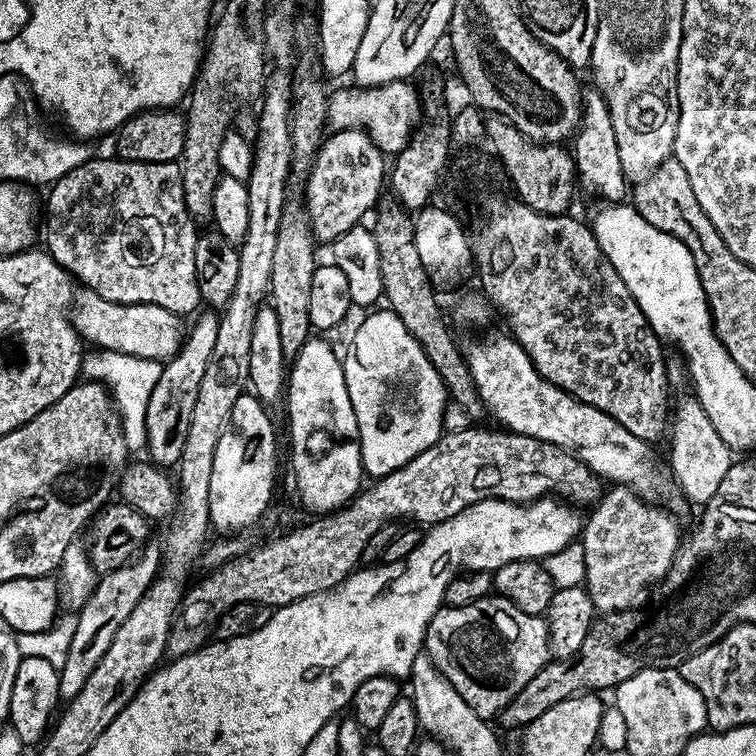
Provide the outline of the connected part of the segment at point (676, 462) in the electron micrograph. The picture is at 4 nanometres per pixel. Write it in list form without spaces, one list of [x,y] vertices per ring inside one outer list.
[[[695,398],[682,401],[677,408],[675,405],[670,436],[671,432],[672,464],[670,463],[670,472],[674,477],[675,487],[677,484],[684,491],[685,498],[693,500],[694,503],[700,504],[699,506],[715,501],[726,483],[726,470],[730,470],[730,466],[734,463],[734,452],[718,436],[713,423],[710,422],[709,415]]]

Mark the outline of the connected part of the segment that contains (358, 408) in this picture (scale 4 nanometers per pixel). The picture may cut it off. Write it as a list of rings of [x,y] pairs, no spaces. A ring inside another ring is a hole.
[[[383,310],[384,312],[372,312],[360,325],[356,328],[356,333],[352,336],[352,345],[348,348],[348,353],[343,353],[342,363],[344,366],[344,377],[346,378],[346,390],[350,394],[350,402],[354,406],[354,414],[356,415],[356,435],[360,441],[360,453],[362,454],[362,466],[365,473],[369,477],[379,478],[390,474],[394,470],[398,470],[403,464],[409,464],[418,454],[422,454],[422,450],[426,450],[430,446],[434,446],[434,442],[440,439],[445,431],[444,427],[444,409],[450,401],[449,394],[444,388],[442,378],[438,374],[438,370],[434,370],[434,366],[430,362],[430,358],[426,356],[426,350],[422,350],[422,346],[410,334],[410,330],[406,330],[406,326],[402,326],[402,318],[395,316],[391,310]]]

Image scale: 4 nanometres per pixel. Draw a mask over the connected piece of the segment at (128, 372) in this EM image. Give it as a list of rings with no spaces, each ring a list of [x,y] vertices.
[[[92,350],[82,360],[82,372],[89,381],[102,384],[108,389],[109,396],[114,401],[114,407],[120,413],[124,440],[130,446],[144,444],[146,432],[146,402],[150,402],[150,393],[158,382],[158,374],[162,374],[164,364],[159,360],[138,358],[121,352],[105,352]]]

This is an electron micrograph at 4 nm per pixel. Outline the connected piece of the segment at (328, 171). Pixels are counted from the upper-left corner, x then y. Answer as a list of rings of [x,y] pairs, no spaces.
[[[358,128],[333,131],[321,143],[302,188],[302,199],[312,222],[313,237],[317,241],[337,240],[346,234],[346,230],[357,227],[363,221],[360,219],[377,207],[382,196],[380,191],[386,188],[384,160],[385,153],[368,137],[367,131]]]

